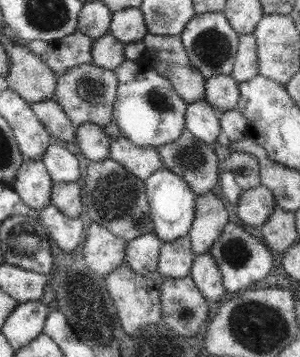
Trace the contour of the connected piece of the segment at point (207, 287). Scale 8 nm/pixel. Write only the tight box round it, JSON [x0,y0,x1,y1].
[190,252,225,301]

